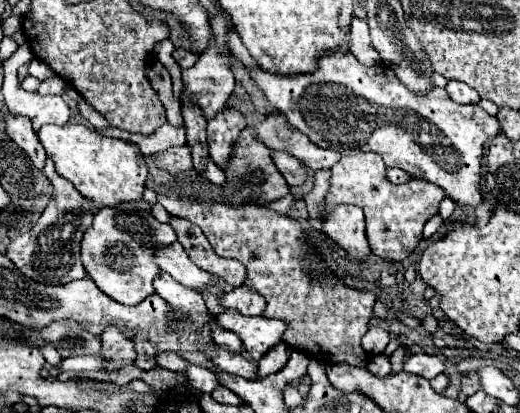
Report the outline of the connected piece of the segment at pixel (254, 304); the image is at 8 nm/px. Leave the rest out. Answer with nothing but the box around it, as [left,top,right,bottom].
[221,286,267,316]

